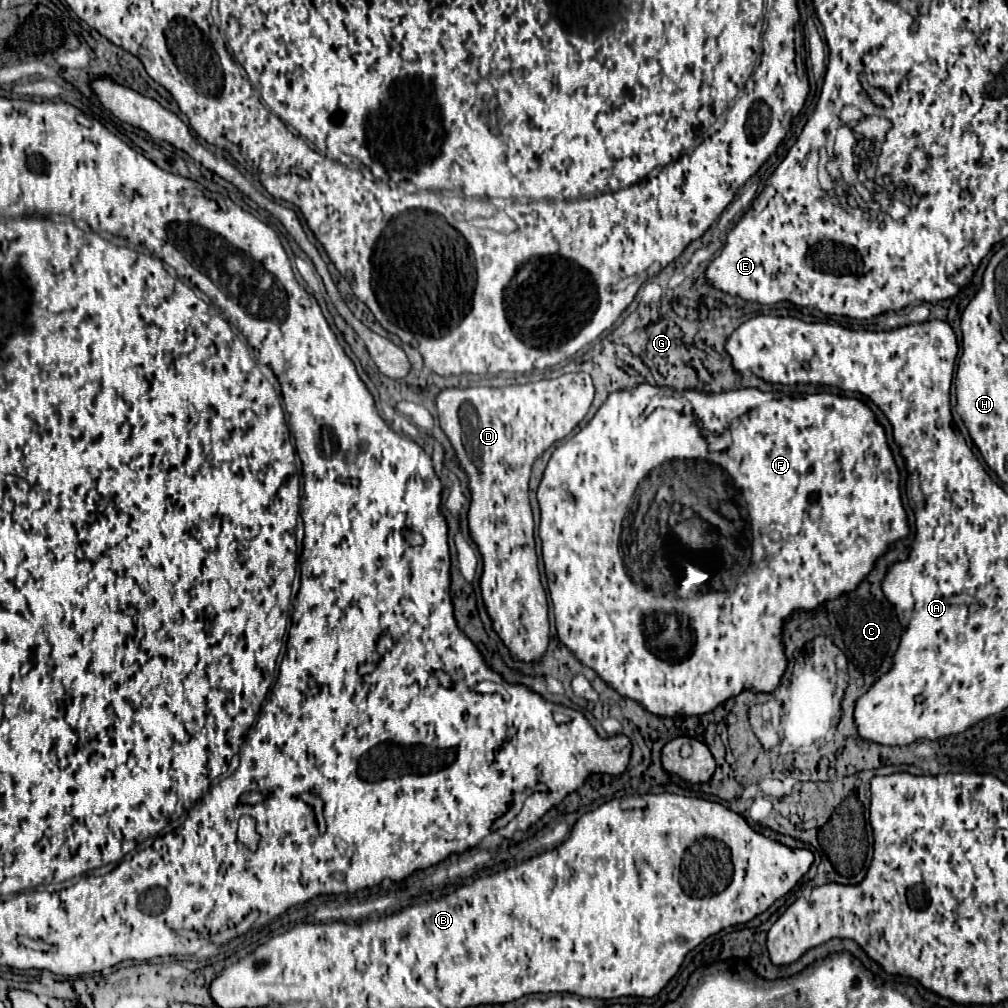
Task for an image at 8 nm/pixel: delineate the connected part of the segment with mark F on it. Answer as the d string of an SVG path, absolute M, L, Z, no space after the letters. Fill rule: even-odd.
M641 384L633 392L621 390L609 394L593 420L555 448L537 490L545 574L559 640L585 666L595 670L621 696L641 702L655 716L707 714L745 688L753 692L775 690L787 668L781 644L783 620L793 610L813 610L825 600L855 590L887 546L909 534L909 524L899 492L899 470L889 450L885 430L875 422L873 412L861 400L835 394L791 398L781 392L759 392L757 388L721 394L689 390L687 398L693 404L691 416L667 408L657 408L645 416L645 408L655 392L657 388ZM735 418L739 418L739 426L731 430L733 446L725 454L709 454L707 440L699 430L707 428L723 434ZM699 458L715 458L719 466L727 468L747 502L753 534L751 568L739 578L735 588L725 592L707 592L693 600L665 600L631 582L620 547L622 524L637 484L653 468L667 460ZM771 532L781 532L781 540L771 540ZM673 610L687 614L695 632L695 644L689 656L679 662L661 660L649 650L645 640L645 618L655 612Z

